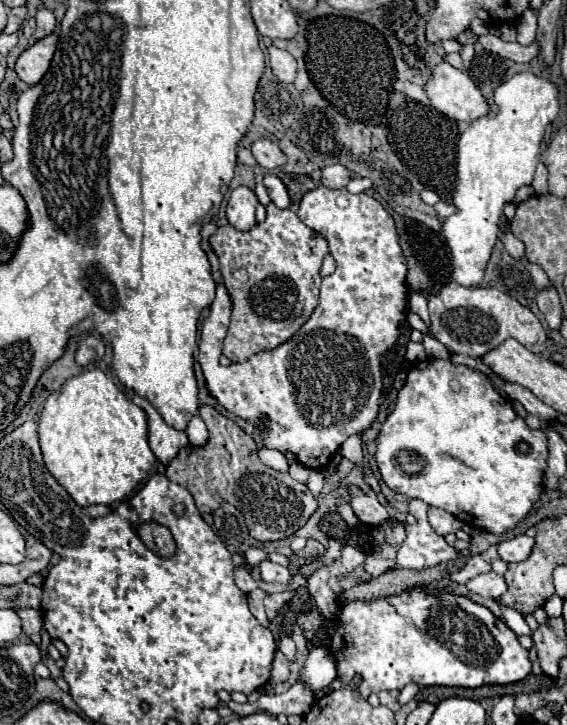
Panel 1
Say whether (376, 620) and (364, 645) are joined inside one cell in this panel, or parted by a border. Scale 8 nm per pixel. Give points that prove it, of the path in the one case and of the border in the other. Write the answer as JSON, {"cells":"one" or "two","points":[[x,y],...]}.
{"cells":"one","points":[[367,646]]}

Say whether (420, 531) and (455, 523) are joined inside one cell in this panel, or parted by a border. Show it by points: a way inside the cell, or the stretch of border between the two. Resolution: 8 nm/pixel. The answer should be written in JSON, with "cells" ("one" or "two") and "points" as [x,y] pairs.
{"cells":"two","points":[[430,507],[428,511],[429,524],[431,525],[431,528],[433,528],[433,530],[437,534],[439,534],[439,536],[444,537]]}

